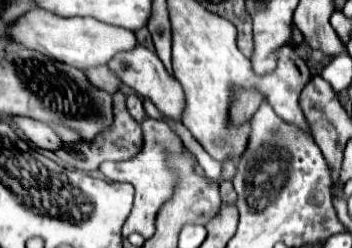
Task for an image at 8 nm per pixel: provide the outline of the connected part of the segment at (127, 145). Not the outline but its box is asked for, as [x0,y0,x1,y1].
[54,91,144,171]

